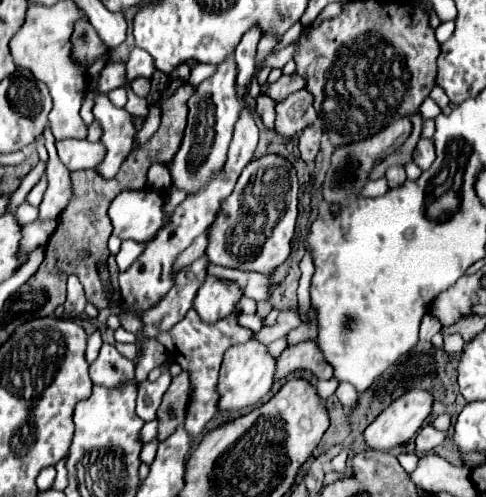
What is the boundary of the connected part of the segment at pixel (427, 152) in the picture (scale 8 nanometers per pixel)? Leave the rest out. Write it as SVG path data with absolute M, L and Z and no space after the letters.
M420 139L414 153L412 153L412 161L422 169L430 169L430 165L434 163L434 143L428 139Z

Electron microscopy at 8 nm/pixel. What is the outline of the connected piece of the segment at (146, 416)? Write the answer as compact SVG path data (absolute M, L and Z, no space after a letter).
M162 367L162 375L150 383L144 381L138 385L138 399L136 399L136 413L144 419L144 421L152 421L156 417L156 407L160 405L160 399L164 395L164 391L168 389L172 377L168 373L168 367Z

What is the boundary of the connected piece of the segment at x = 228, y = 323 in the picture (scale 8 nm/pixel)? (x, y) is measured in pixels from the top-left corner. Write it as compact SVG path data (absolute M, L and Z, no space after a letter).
M190 309L188 315L182 321L178 321L170 331L160 333L158 341L166 347L168 359L178 363L190 375L190 401L186 407L184 427L188 429L188 433L194 435L194 439L198 439L202 435L206 423L216 415L218 401L220 401L218 371L220 371L224 351L230 347L230 343L244 343L250 337L252 337L252 331L238 323L236 313L224 317L216 323L204 323L204 321L200 321L200 317L196 315L194 309Z

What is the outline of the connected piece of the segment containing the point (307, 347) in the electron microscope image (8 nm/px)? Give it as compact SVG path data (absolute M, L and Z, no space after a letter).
M302 341L286 347L278 357L276 379L282 379L296 369L310 369L318 379L330 379L334 375L332 365L326 363L316 341Z

